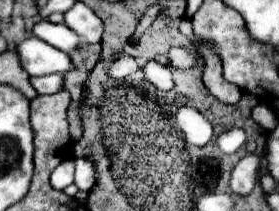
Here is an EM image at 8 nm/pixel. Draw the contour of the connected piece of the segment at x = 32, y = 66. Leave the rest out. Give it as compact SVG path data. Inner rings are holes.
M29 37L25 41L21 41L17 45L17 55L21 61L21 67L33 75L49 75L49 73L67 73L73 65L67 53L59 51L57 47L37 39L37 37Z

